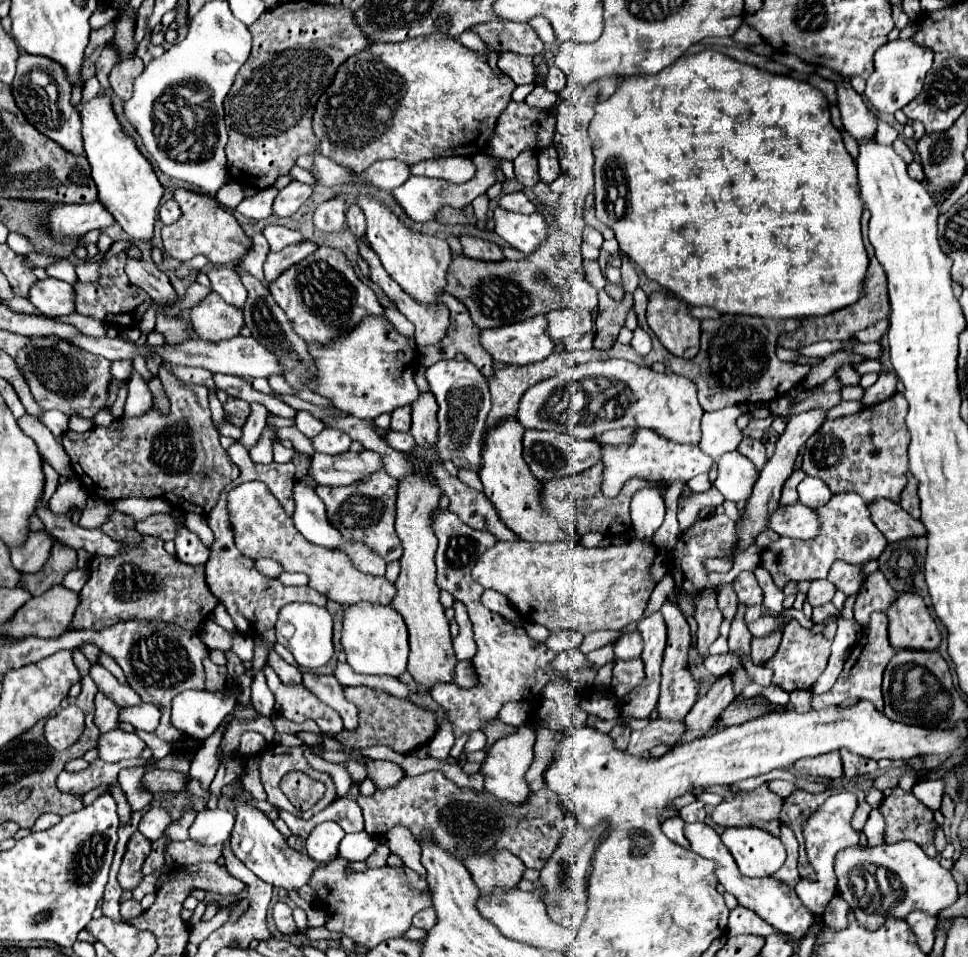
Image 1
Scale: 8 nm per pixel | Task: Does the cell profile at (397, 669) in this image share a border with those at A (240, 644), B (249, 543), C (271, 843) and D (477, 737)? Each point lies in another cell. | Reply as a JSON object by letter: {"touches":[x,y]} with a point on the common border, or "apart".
{"A":"apart","B":{"touches":[367,600]},"C":"apart","D":"apart"}

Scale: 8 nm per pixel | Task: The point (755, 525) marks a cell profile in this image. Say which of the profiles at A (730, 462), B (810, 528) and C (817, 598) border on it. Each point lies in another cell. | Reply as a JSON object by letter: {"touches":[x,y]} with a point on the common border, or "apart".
{"A":{"touches":[753,485]},"B":{"touches":[770,513]},"C":"apart"}

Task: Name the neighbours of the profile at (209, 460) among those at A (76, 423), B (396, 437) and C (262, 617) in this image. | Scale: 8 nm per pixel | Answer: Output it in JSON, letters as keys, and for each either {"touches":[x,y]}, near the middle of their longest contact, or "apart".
{"A":{"touches":[81,432]},"B":"apart","C":{"touches":[215,503]}}

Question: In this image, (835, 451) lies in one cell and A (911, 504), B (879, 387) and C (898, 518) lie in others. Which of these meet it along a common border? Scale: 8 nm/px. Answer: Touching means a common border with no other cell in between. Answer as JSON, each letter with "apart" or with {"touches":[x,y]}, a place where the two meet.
{"A":{"touches":[902,490]},"B":{"touches":[881,402]},"C":{"touches":[883,498]}}

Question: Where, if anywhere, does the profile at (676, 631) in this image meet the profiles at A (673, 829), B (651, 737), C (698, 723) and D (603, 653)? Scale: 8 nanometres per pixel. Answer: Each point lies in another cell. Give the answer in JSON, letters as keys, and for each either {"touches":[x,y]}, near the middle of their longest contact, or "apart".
{"A":"apart","B":{"touches":[668,720]},"C":{"touches":[690,710]},"D":"apart"}

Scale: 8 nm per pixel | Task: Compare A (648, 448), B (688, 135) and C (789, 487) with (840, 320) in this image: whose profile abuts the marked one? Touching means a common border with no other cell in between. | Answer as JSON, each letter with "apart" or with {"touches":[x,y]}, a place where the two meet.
{"A":"apart","B":{"touches":[863,277]},"C":"apart"}

